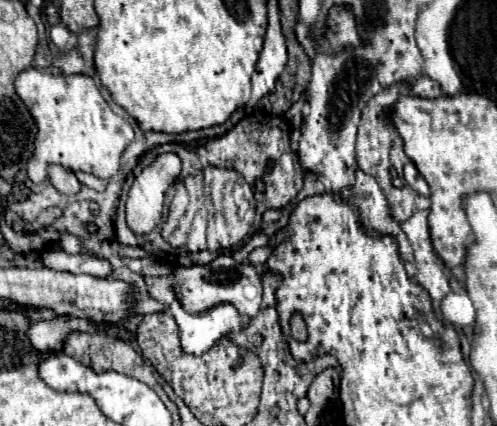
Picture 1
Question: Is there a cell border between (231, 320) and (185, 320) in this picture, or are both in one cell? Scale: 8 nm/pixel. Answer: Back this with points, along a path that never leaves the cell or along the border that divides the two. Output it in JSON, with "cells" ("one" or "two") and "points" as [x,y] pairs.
{"cells":"one","points":[[216,324]]}

